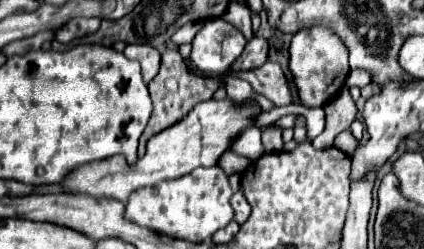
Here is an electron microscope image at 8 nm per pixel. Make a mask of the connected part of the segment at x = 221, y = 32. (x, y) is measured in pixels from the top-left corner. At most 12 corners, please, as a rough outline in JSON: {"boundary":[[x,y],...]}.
{"boundary":[[221,17],[205,21],[191,61],[223,75],[247,39]]}

